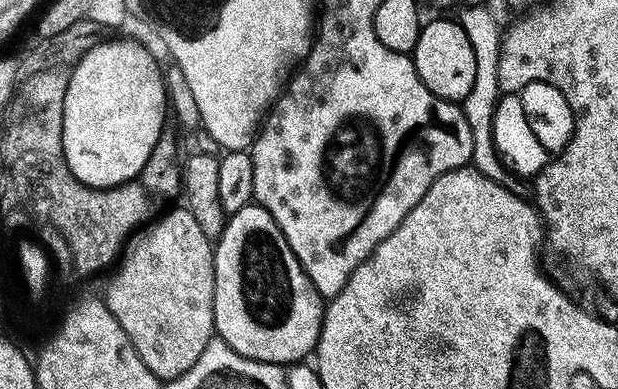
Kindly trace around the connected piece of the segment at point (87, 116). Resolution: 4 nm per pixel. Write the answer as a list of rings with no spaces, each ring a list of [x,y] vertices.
[[[109,37],[78,60],[68,78],[61,144],[71,173],[88,187],[120,187],[122,183],[136,180],[151,154],[151,149],[159,141],[161,131],[167,127],[163,67],[153,60],[152,53],[143,44],[136,43],[133,39]]]

